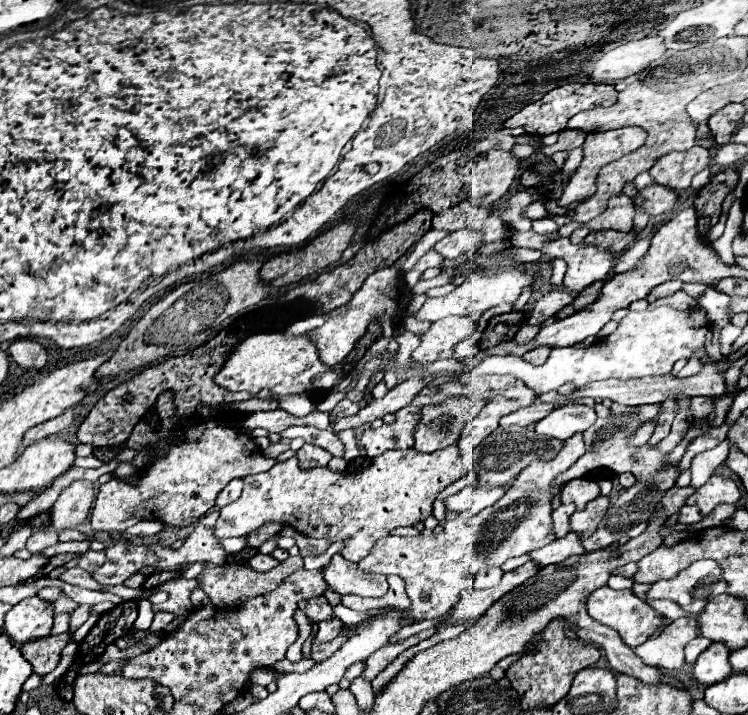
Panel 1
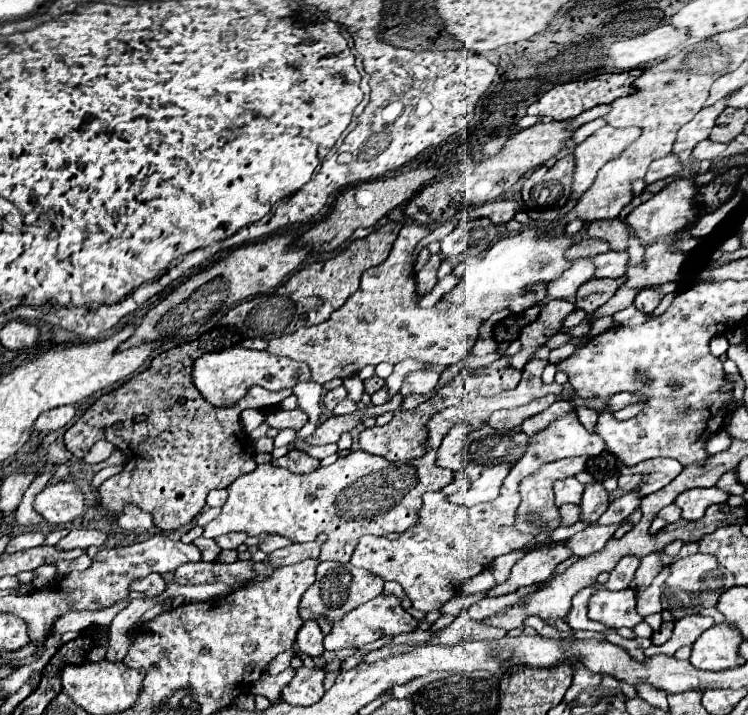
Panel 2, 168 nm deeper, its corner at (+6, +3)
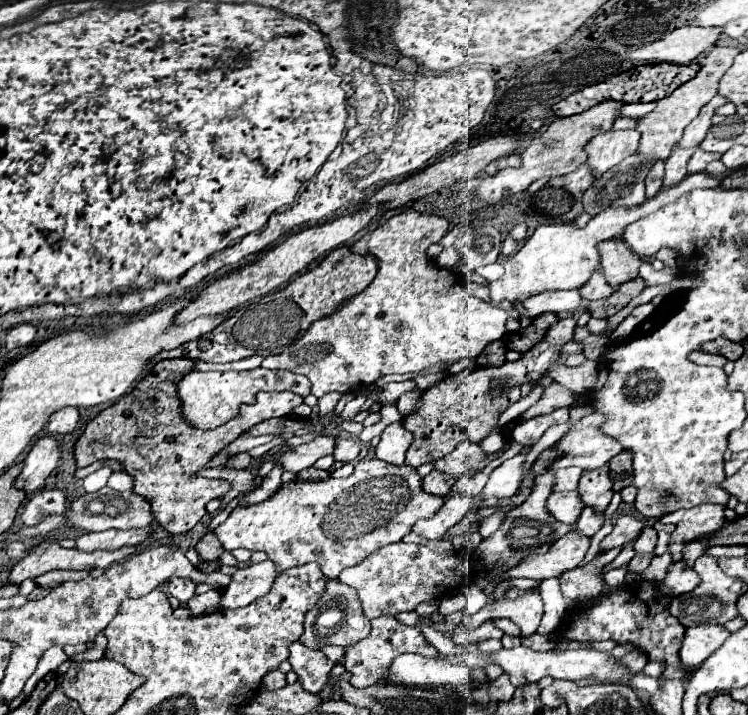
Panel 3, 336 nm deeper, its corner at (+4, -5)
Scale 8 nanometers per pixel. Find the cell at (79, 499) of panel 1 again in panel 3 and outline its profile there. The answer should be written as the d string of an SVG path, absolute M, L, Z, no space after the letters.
M40 489L30 495L30 499L24 507L24 513L22 513L22 521L24 521L24 525L38 525L46 517L50 517L54 513L64 515L66 511L68 511L68 501L66 501L64 491Z

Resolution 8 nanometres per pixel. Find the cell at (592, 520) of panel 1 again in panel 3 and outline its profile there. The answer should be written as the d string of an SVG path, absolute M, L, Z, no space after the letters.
M608 467L586 471L578 483L578 493L584 505L602 513L612 499L612 481L608 477Z

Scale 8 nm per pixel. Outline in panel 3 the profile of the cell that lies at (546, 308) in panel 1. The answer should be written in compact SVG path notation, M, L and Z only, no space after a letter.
M574 317L558 319L546 333L546 337L530 351L522 353L518 361L506 361L500 367L480 367L468 373L448 375L438 385L424 391L418 407L402 419L404 427L414 435L410 445L410 461L406 465L420 467L432 459L448 455L462 441L482 441L498 421L498 415L520 397L526 397L534 383L546 373L546 369L558 359L564 343L572 339L576 327Z

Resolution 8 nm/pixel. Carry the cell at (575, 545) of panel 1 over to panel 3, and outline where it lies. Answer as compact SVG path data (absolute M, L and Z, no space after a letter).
M622 515L622 517L618 519L618 523L614 525L612 533L606 535L606 537L600 541L598 551L608 551L608 549L612 549L612 547L622 547L624 543L636 539L642 529L644 529L642 521L638 521L638 519L634 519L634 517L628 517L628 515Z

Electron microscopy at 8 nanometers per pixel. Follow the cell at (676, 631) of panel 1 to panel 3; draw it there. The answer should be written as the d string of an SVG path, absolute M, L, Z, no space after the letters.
M696 625L686 629L682 647L680 647L680 661L684 667L698 667L718 645L722 645L730 637L730 631L722 625Z

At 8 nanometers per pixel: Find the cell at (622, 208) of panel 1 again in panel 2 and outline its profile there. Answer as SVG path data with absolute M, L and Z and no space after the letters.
M602 219L592 221L588 227L588 237L602 239L610 245L612 251L626 251L628 249L628 237L630 229L622 219Z

